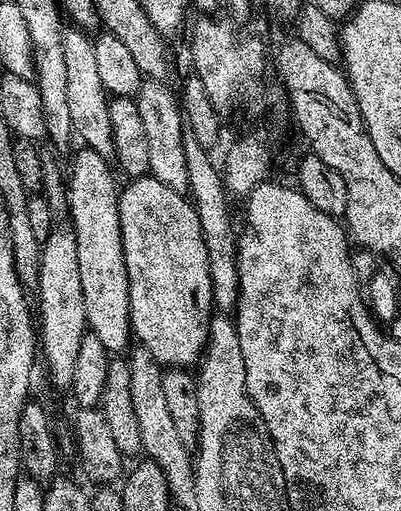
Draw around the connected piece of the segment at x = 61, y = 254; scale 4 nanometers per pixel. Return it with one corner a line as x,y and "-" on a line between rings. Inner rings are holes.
52,227
50,235
42,241
39,254
39,308
41,320
41,352
47,355
47,366
51,376
57,383
70,386
73,382
73,364
77,362
77,352
81,350
81,342
88,331
87,315
85,314
85,298
81,294
81,270
77,270
77,242
74,231
70,227

